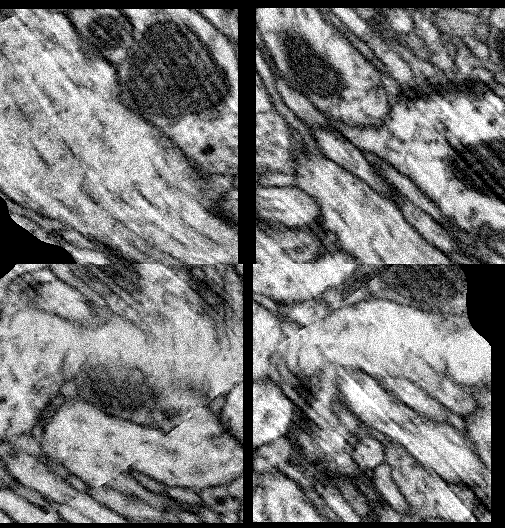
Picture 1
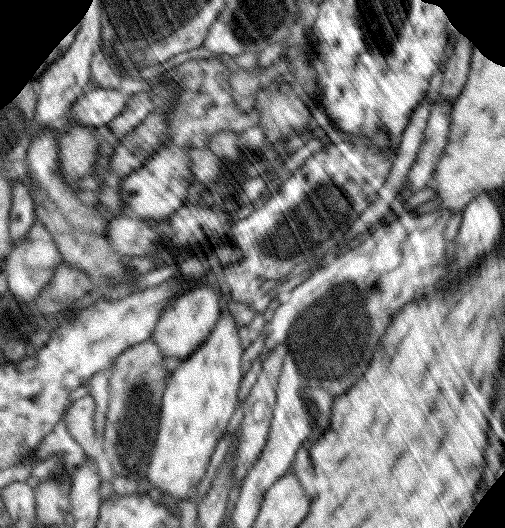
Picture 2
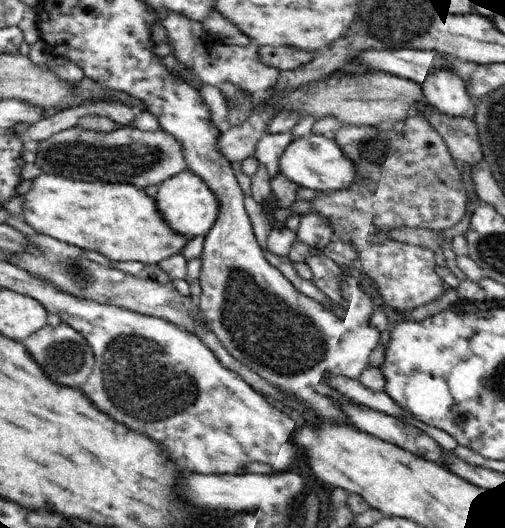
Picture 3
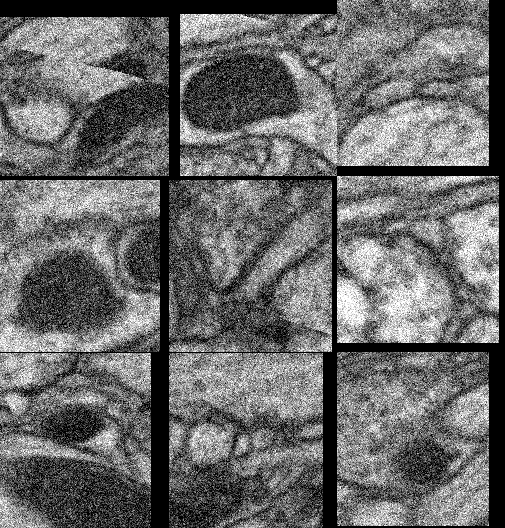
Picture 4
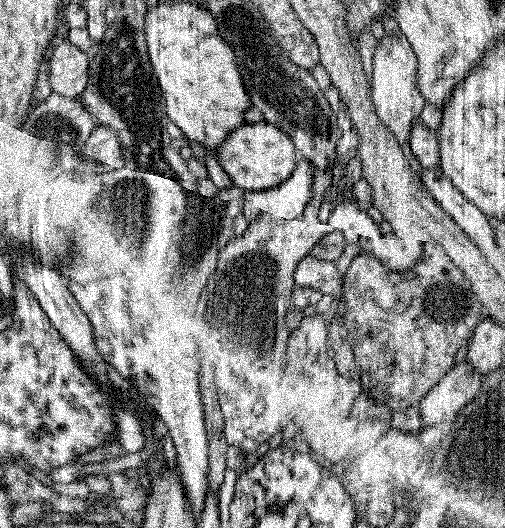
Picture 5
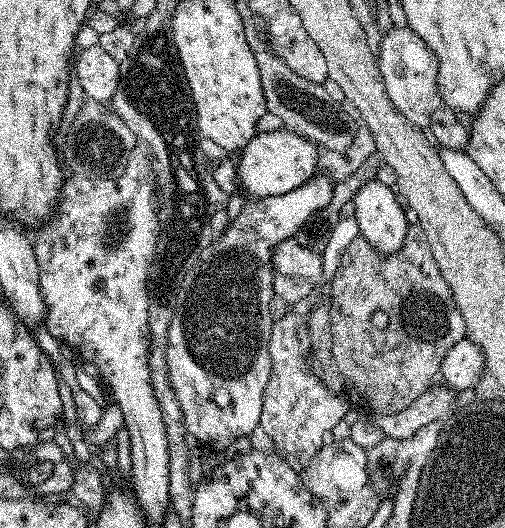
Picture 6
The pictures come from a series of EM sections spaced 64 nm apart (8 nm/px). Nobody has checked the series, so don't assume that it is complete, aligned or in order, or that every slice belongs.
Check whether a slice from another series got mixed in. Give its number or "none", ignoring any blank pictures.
none

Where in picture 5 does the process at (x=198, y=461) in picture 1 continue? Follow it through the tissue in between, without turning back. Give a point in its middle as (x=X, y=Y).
(x=204, y=95)

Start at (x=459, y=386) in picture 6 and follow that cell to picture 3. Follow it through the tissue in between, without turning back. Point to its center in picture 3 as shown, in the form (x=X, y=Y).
(x=444, y=90)

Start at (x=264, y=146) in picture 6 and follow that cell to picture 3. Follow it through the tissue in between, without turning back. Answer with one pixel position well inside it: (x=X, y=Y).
(x=185, y=199)

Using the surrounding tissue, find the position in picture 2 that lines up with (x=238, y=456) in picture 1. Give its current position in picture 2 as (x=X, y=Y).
(x=219, y=320)

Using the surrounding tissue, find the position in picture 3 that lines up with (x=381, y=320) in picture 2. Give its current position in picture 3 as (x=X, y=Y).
(x=168, y=431)

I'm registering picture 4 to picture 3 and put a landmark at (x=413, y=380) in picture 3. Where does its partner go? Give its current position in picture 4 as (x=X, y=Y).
(x=400, y=268)

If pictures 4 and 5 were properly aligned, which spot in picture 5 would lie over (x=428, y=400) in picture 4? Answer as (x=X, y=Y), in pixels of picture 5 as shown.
(x=381, y=287)

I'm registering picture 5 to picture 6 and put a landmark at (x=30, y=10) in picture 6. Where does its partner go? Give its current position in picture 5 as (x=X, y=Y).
(x=0, y=4)

